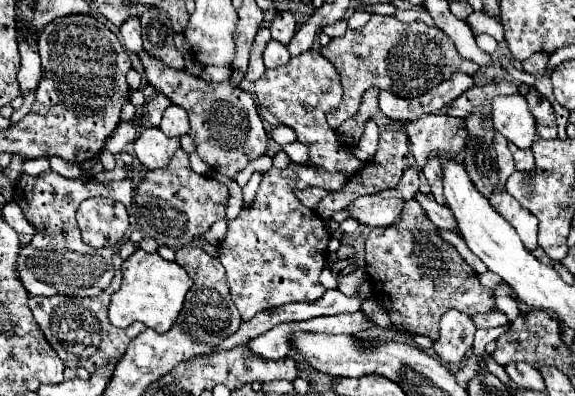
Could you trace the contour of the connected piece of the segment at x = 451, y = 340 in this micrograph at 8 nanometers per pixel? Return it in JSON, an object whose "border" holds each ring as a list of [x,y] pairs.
{"border":[[[449,310],[441,316],[439,338],[433,342],[435,354],[447,364],[459,364],[473,346],[475,324],[469,316],[457,310]]]}

